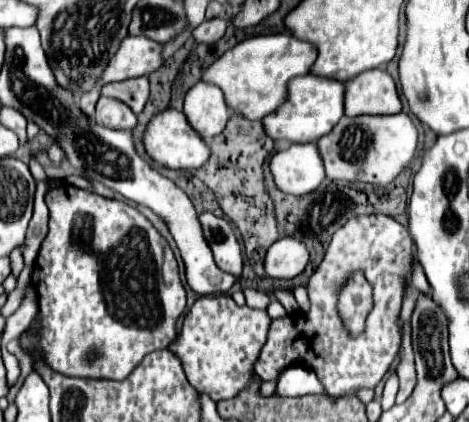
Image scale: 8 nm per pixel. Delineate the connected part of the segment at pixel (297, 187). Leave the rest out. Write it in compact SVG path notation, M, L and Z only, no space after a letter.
M293 143L285 151L277 151L269 169L279 191L287 195L305 195L321 185L325 167L315 143Z

